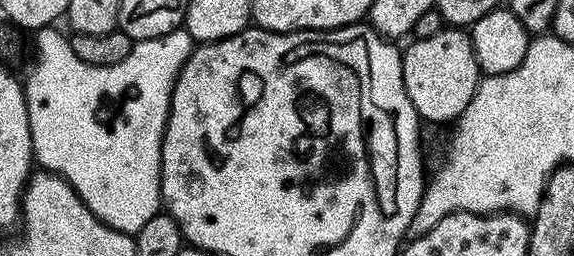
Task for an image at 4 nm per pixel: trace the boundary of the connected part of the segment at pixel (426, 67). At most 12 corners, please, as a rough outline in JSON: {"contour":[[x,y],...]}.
{"contour":[[450,25],[402,52],[420,120],[447,123],[473,101],[472,36]]}

